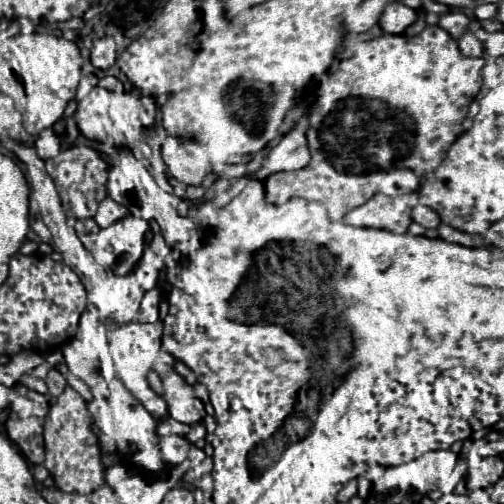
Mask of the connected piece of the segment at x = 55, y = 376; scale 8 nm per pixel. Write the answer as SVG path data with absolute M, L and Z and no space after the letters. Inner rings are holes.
M54 369L48 373L48 377L46 377L44 381L46 381L46 385L48 385L52 397L58 397L58 395L64 391L64 387L66 387L66 379L64 379L64 375L60 375L60 373L54 371Z

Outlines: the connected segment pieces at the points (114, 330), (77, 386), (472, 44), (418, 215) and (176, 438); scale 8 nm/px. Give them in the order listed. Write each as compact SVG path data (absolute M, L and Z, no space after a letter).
M112 319L104 321L108 325L108 343L110 343L110 351L114 357L114 367L116 367L116 375L122 379L122 383L128 387L128 391L152 413L156 415L160 421L162 419L170 419L168 417L168 409L166 409L166 401L156 395L150 385L148 385L148 371L160 351L160 339L162 339L162 323L140 323L140 321L124 321L124 323L114 323Z
M66 375L68 384L73 387L86 401L92 400L92 393L88 386L80 379Z
M466 31L466 33L458 39L458 47L460 47L462 55L466 55L466 57L480 57L480 55L484 55L482 43L472 35L472 31Z
M416 205L416 207L412 209L412 219L414 219L416 223L420 223L422 227L432 227L432 229L436 229L436 227L440 225L438 213L434 213L434 209L430 209L430 207L426 207L426 205Z
M164 435L164 437L160 437L162 459L164 459L164 463L168 467L174 467L174 465L182 463L188 457L188 449L190 449L190 443L180 435Z

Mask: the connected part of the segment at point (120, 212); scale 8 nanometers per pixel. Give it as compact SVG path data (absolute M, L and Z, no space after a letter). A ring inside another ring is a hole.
M106 197L106 199L98 205L98 211L94 213L94 221L96 221L98 227L108 227L108 225L112 225L114 221L122 219L124 215L128 215L128 211L126 211L120 203L116 203L116 201L112 201L110 197Z

